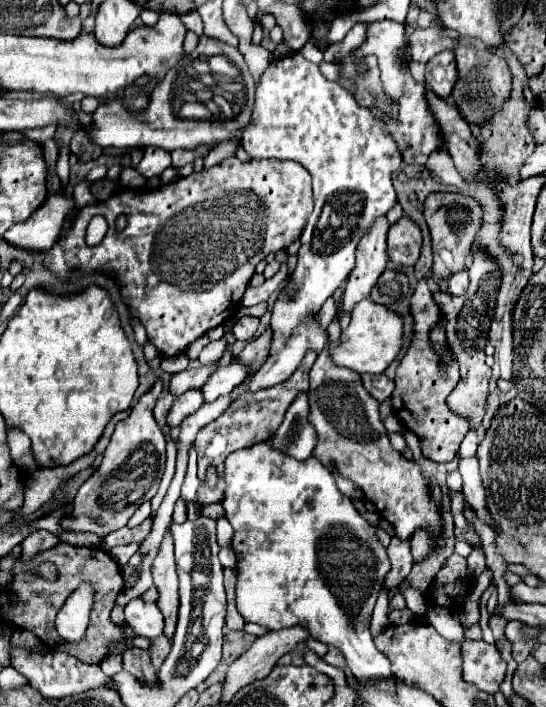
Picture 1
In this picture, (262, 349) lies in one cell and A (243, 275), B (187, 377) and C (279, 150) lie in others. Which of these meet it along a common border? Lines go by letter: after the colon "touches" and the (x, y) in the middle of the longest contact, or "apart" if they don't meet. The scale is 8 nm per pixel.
A: apart
B: apart
C: touches (271, 339)

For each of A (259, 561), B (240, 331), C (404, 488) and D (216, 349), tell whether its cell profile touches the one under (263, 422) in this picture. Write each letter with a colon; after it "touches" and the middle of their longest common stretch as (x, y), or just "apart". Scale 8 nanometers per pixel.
A: touches (237, 450)
B: apart
C: touches (310, 371)
D: apart

